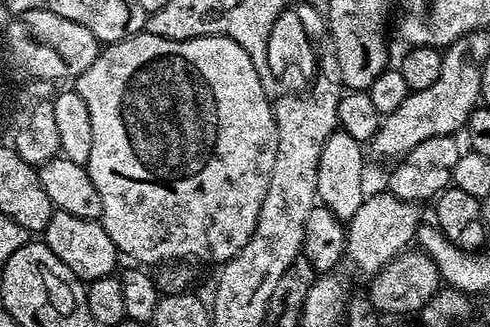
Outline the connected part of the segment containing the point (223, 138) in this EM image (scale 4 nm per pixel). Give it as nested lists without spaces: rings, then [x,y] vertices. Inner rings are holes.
[[[146,30],[138,32],[136,36],[118,40],[116,44],[106,45],[100,51],[99,57],[93,62],[93,66],[89,66],[89,70],[85,70],[81,75],[74,77],[73,91],[81,94],[81,98],[85,98],[85,106],[89,106],[89,118],[93,122],[93,150],[89,153],[89,162],[85,167],[89,178],[93,178],[93,186],[97,186],[97,194],[101,194],[101,210],[103,211],[101,223],[105,234],[109,234],[109,238],[113,238],[116,248],[124,257],[132,256],[135,259],[132,261],[143,266],[152,266],[151,264],[162,266],[168,262],[196,262],[195,260],[212,260],[216,266],[222,266],[227,261],[232,260],[251,241],[251,235],[257,226],[257,218],[261,214],[261,202],[265,202],[265,190],[269,190],[269,178],[273,178],[273,162],[277,162],[277,126],[275,125],[273,100],[272,97],[267,97],[267,92],[263,89],[263,80],[264,77],[253,66],[249,54],[245,54],[245,50],[241,50],[241,46],[237,46],[237,42],[233,42],[229,38],[224,36],[198,36],[188,40],[170,40]]]

